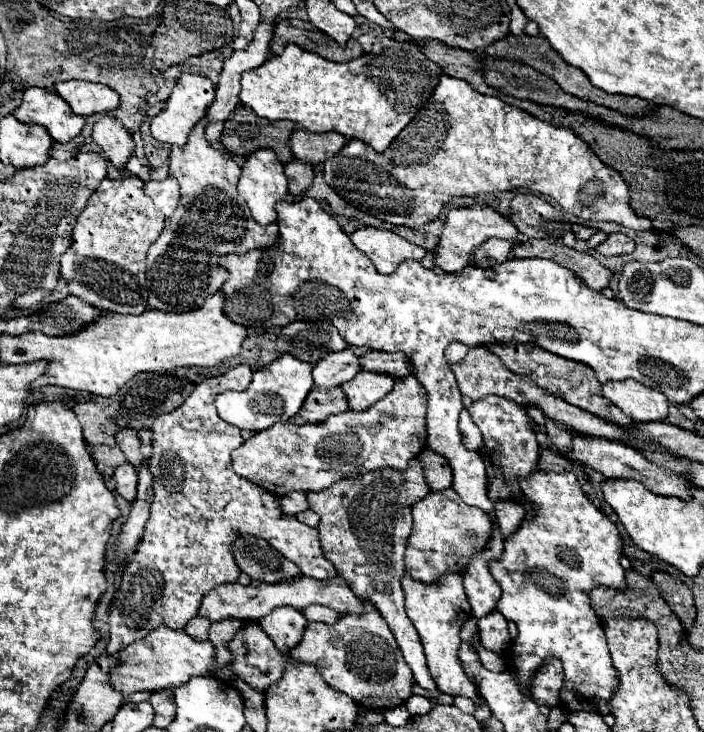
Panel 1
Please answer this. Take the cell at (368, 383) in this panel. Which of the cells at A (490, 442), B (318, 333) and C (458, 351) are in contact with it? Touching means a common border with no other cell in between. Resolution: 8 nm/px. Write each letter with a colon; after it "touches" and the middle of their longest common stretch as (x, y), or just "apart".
A: apart
B: apart
C: apart

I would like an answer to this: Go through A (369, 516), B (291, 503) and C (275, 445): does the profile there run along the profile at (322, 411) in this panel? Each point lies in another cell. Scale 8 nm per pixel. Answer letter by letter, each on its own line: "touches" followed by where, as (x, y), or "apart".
A: apart
B: apart
C: touches (317, 422)

